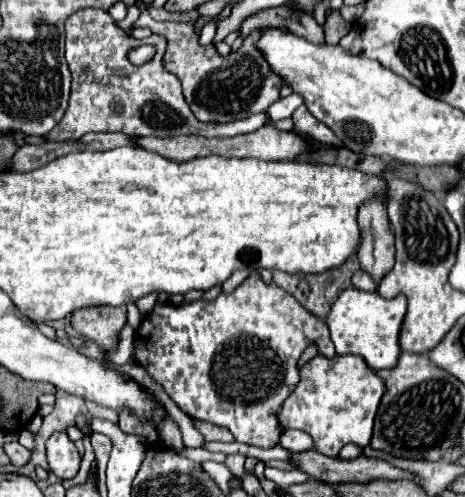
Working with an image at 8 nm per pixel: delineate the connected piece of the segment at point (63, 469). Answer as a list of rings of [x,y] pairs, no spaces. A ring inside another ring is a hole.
[[[54,433],[46,441],[46,453],[48,453],[50,473],[54,473],[58,479],[66,481],[78,475],[80,453],[66,433]]]

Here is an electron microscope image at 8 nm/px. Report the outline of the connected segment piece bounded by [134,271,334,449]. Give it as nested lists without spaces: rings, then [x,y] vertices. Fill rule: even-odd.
[[[252,271],[234,293],[222,293],[214,301],[156,305],[154,311],[140,323],[134,341],[138,363],[164,387],[164,391],[188,417],[228,427],[236,441],[264,449],[280,443],[278,411],[300,381],[298,359],[310,345],[316,345],[318,353],[324,357],[334,355],[326,323],[310,315],[280,287],[266,285],[258,271]]]

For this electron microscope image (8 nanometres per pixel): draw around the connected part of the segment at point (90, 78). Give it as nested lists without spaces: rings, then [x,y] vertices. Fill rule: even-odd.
[[[97,8],[80,9],[66,19],[66,61],[72,73],[72,95],[70,95],[70,107],[66,109],[64,119],[56,125],[56,129],[50,131],[50,141],[76,141],[84,137],[86,133],[98,133],[98,131],[122,131],[126,135],[134,137],[178,137],[178,135],[202,135],[202,137],[234,137],[242,133],[252,133],[260,127],[264,127],[270,117],[266,113],[256,113],[240,121],[232,123],[200,123],[190,107],[186,105],[182,97],[182,87],[176,75],[170,75],[170,71],[164,67],[164,51],[166,51],[166,39],[162,35],[150,35],[148,39],[134,39],[130,33],[120,29],[116,21],[110,17],[108,11]],[[138,45],[154,45],[156,55],[146,65],[132,65],[126,59],[126,53]]]

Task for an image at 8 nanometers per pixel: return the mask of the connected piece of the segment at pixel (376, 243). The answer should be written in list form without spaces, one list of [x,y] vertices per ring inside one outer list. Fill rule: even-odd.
[[[380,199],[366,201],[360,207],[360,231],[364,237],[356,253],[360,267],[380,283],[394,267],[394,235],[388,227],[386,207]]]

